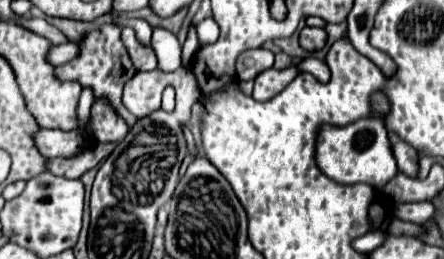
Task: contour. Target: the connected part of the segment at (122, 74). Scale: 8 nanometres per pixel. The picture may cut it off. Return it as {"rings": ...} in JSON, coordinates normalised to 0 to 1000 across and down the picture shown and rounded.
{"rings":[[[234,93],[207,124],[194,124],[185,139],[185,154],[176,162],[180,193],[176,193],[176,216],[167,224],[167,239],[149,239],[140,255],[131,255],[122,270],[122,293],[135,309],[135,317],[176,317],[185,340],[203,340],[212,355],[212,386],[225,386],[234,378],[275,456],[279,471],[297,494],[311,456],[302,440],[293,440],[279,402],[275,402],[275,340],[279,324],[306,293],[306,263],[288,216],[288,193],[284,178],[275,170],[275,147],[270,147],[270,124],[275,108],[261,100],[261,93]]]}

